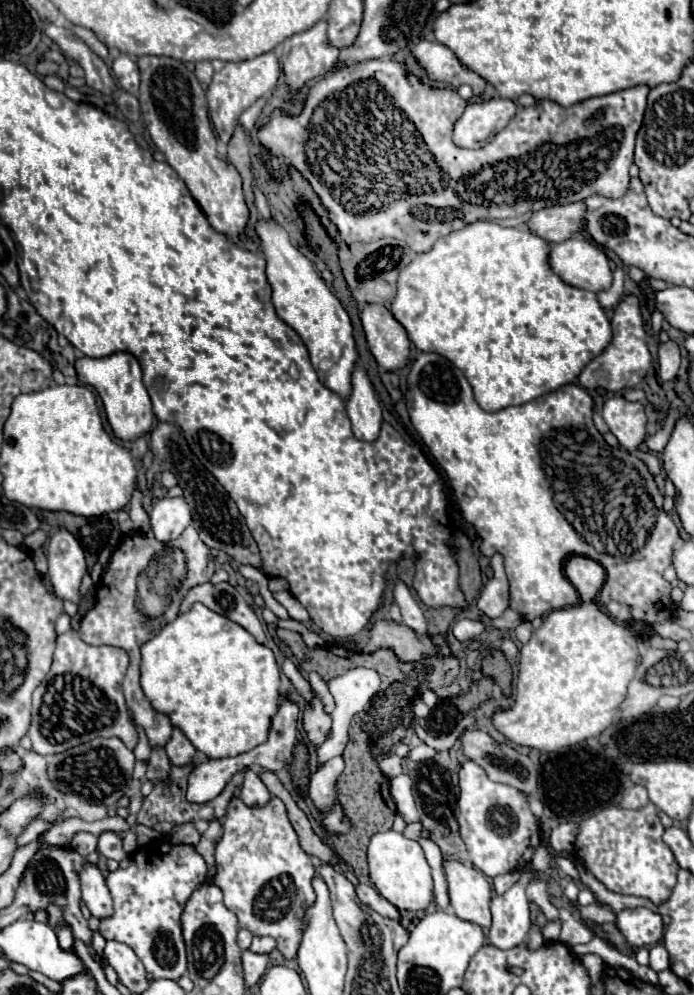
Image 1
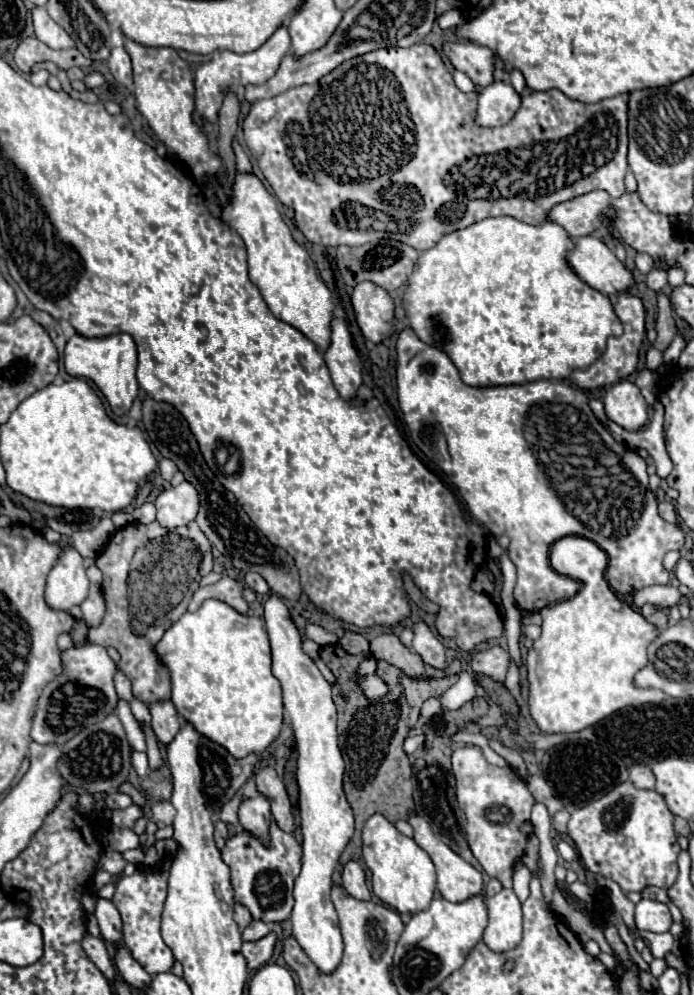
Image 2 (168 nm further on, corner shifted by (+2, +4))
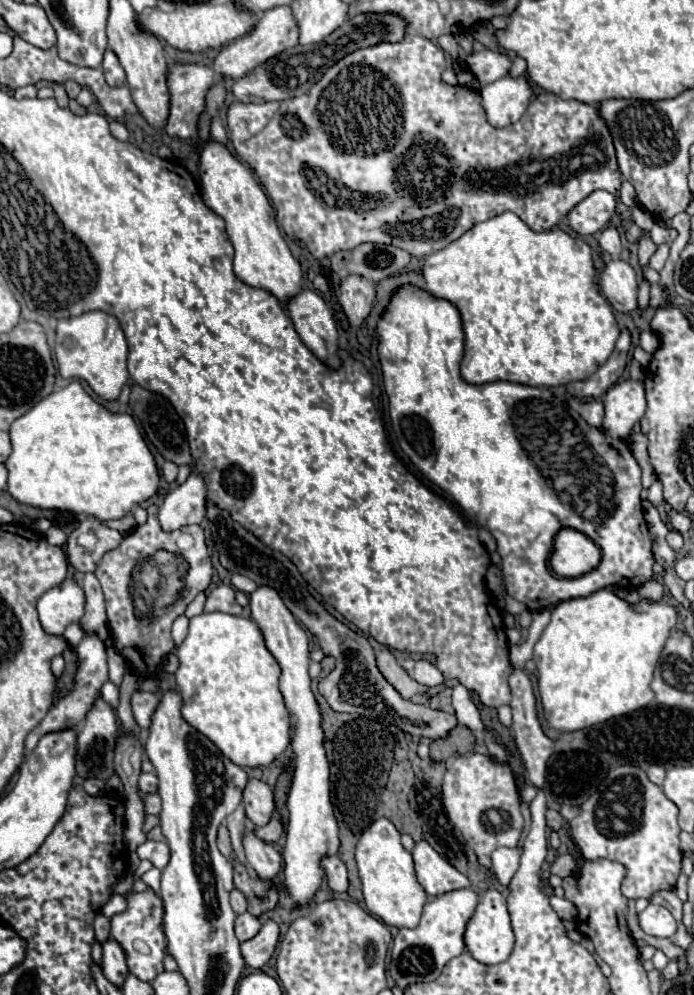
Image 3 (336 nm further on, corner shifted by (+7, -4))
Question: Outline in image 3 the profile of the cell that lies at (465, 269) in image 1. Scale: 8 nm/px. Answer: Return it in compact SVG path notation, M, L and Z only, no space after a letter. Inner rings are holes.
M509 211L473 225L467 233L463 233L457 241L449 243L445 249L427 255L423 259L421 273L425 277L425 291L429 295L437 299L445 299L459 309L459 315L463 321L463 333L465 333L465 355L461 361L461 377L471 385L509 381L509 383L521 383L521 385L531 385L531 387L557 387L569 381L579 381L595 373L597 367L607 361L619 337L619 327L615 325L613 309L595 285L595 265L591 259L591 247L583 239L571 237L561 229L551 229L551 231L541 231L541 233L531 231L515 213L509 213Z

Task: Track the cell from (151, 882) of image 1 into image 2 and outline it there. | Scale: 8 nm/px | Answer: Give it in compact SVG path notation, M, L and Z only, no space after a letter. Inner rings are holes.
M162 861L162 863L164 863L162 867L138 867L138 871L132 877L126 877L126 875L118 877L116 879L116 901L112 899L112 903L116 905L116 909L120 911L122 921L124 921L124 945L126 945L126 949L130 947L128 949L130 955L150 975L170 971L172 965L174 965L174 955L172 955L170 947L164 943L164 939L160 935L160 917L162 917L162 907L164 907L164 901L166 901L166 869L170 869L168 861Z

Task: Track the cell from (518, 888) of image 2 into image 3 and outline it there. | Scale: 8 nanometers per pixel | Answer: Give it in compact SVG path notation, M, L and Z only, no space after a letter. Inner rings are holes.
M501 847L501 849L495 849L491 855L493 871L505 889L509 889L509 881L513 879L513 873L517 873L517 869L519 869L519 857L521 857L519 847L515 847L515 849Z

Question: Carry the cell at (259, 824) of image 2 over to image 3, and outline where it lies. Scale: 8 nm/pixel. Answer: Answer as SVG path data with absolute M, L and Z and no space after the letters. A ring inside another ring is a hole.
M245 833L243 849L245 849L245 855L247 855L247 863L255 869L257 877L273 879L277 883L277 873L279 873L279 867L281 867L281 853L271 849L255 833Z

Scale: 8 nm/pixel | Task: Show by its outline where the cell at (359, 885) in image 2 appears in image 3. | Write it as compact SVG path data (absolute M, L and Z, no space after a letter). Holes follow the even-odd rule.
M335 855L335 857L325 857L323 861L323 869L327 873L327 883L333 891L337 893L347 893L349 889L349 879L347 879L347 867L345 863Z

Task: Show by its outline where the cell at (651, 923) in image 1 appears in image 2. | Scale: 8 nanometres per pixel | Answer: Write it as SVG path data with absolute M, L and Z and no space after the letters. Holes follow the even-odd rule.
M642 899L636 905L636 927L654 931L654 933L664 933L672 925L672 915L668 905L654 901L654 899Z

